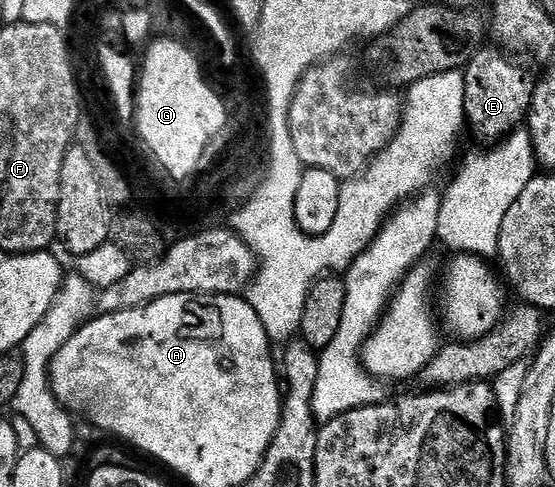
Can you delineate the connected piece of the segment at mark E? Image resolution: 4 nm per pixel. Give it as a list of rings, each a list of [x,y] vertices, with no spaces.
[[[484,45],[462,70],[465,81],[465,123],[483,145],[498,141],[516,130],[526,120],[531,110],[531,99],[535,95],[536,76],[510,63],[506,57],[498,46]]]

